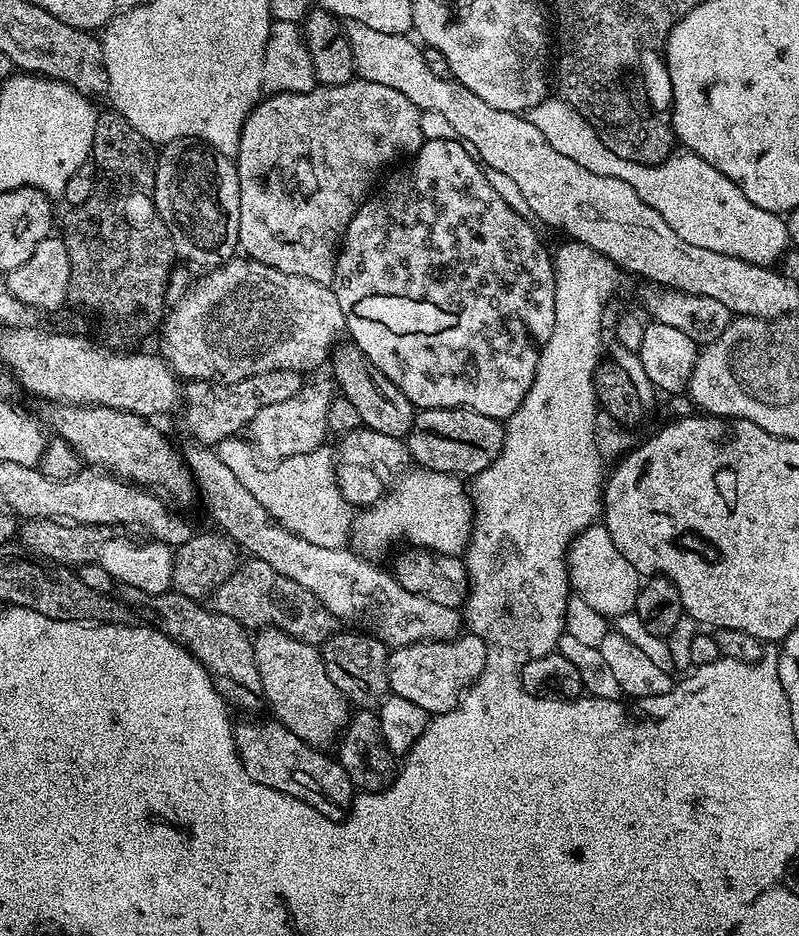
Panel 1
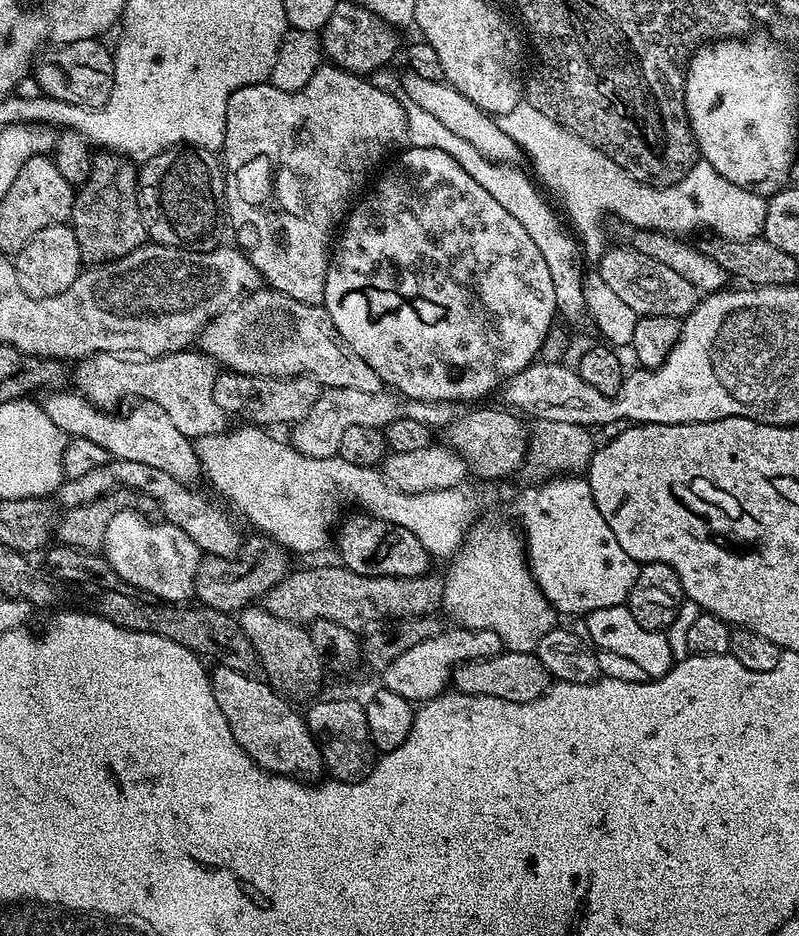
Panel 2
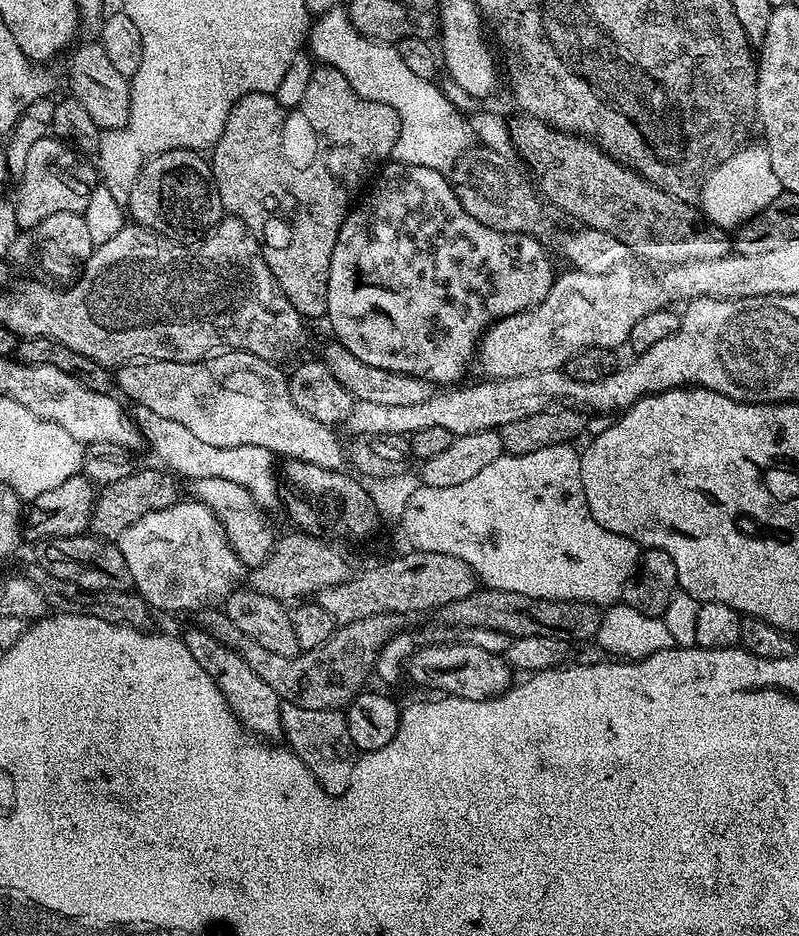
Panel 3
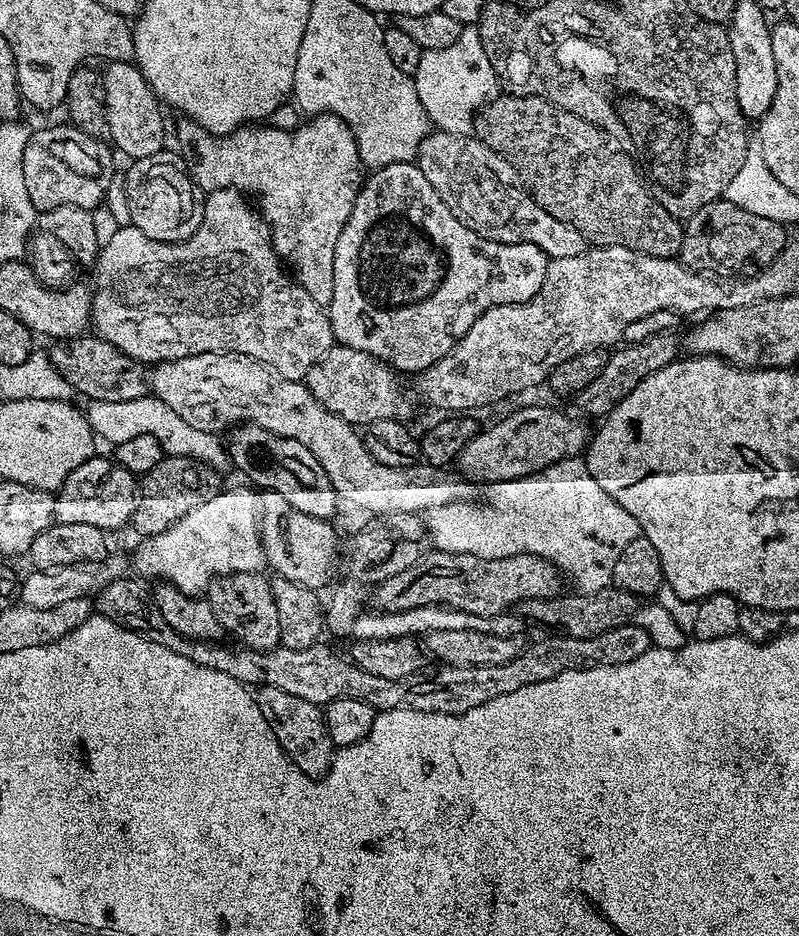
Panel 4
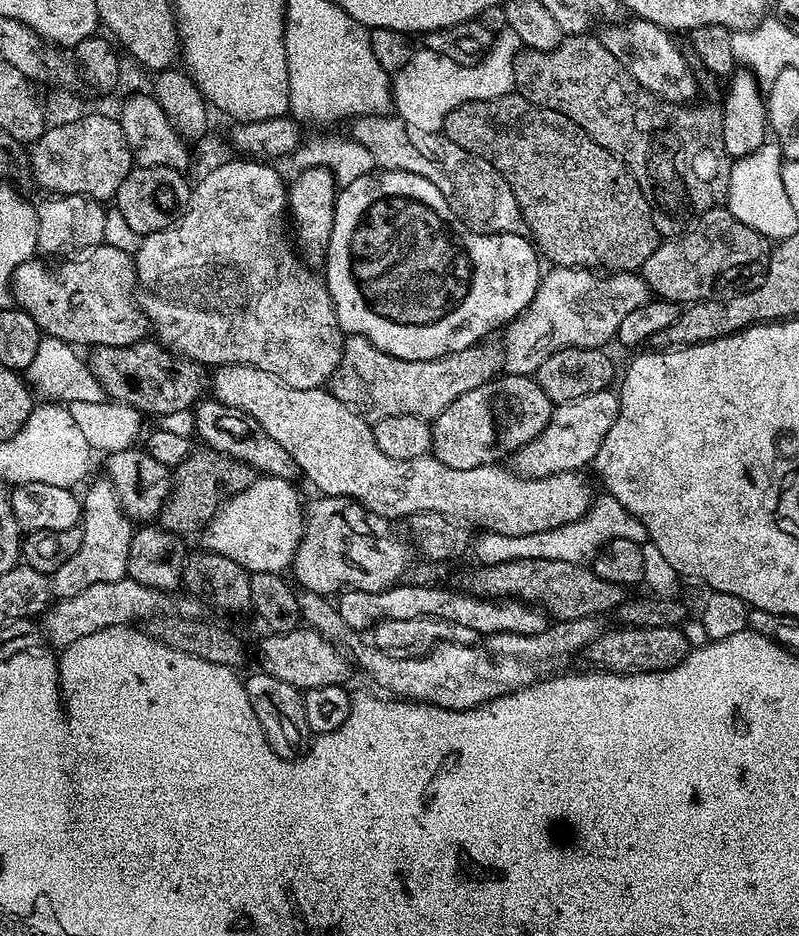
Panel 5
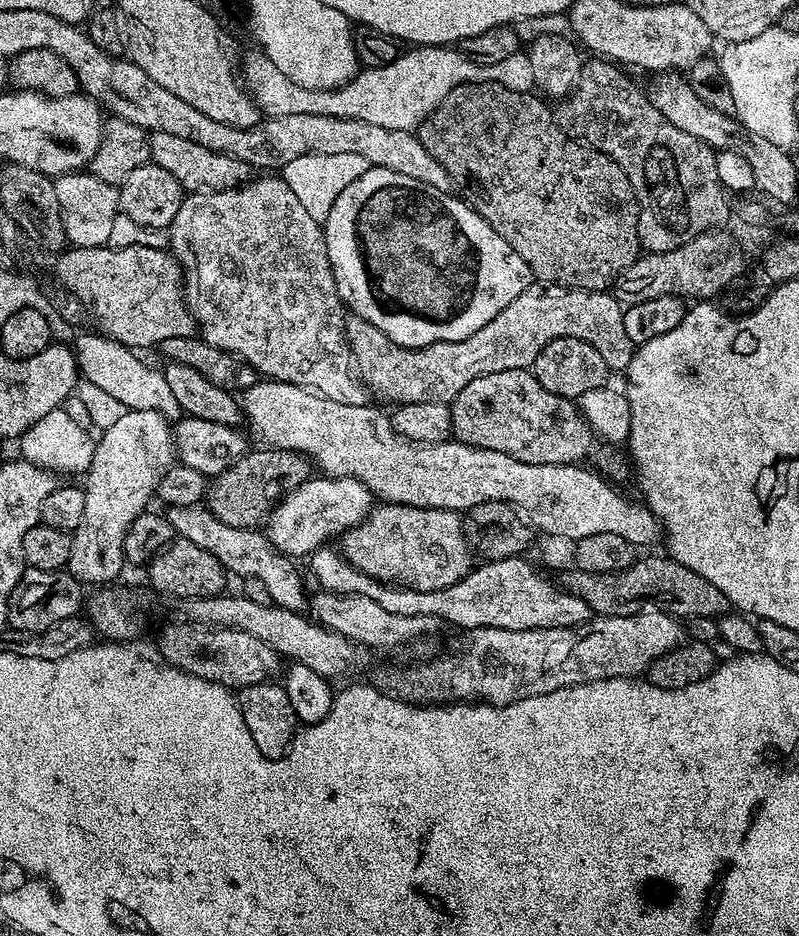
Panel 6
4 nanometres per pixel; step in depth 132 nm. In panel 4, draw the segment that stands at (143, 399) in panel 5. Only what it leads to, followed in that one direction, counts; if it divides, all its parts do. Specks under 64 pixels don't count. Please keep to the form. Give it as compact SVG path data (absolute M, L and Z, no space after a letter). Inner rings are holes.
M85 334L69 340L57 340L47 349L47 356L54 369L70 384L73 393L88 396L89 401L127 402L140 399L149 391L150 380L145 365L139 360L122 354L116 346L110 346L101 336Z

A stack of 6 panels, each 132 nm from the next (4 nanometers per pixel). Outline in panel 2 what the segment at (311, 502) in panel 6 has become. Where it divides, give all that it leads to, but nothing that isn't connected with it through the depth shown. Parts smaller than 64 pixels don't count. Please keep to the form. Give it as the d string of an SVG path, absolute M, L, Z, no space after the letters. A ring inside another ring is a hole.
M135 508L114 514L110 526L106 526L102 555L127 582L129 589L169 604L191 601L202 559L200 547L191 540L190 534L186 534L186 530L178 530L178 526L167 522L159 523L155 524L152 518Z

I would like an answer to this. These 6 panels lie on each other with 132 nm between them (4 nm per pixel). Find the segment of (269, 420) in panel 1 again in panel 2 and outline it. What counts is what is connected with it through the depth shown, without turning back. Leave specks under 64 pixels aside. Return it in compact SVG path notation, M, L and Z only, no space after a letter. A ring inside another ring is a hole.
M324 388L318 402L314 402L310 414L297 424L291 425L290 443L292 447L310 458L330 458L339 453L342 446L342 434L350 430L350 426L366 426L367 428L385 429L396 420L413 420L422 422L433 430L442 430L458 415L458 408L451 400L409 400L401 399L395 391L350 390L349 388Z

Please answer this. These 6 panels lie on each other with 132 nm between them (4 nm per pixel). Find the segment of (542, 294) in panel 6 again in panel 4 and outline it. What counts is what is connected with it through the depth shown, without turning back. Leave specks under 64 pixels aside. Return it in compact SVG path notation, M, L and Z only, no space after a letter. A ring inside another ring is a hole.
M333 343L332 348L326 350L326 354L322 354L322 358L318 358L318 362L314 362L314 366L310 366L303 383L308 385L310 394L314 394L314 398L323 408L342 417L350 425L367 426L379 420L397 419L404 422L409 419L407 416L412 412L412 404L408 401L407 394L400 389L399 379L401 380L401 377L396 369L389 364L375 360L374 357L362 350L354 350L345 344Z

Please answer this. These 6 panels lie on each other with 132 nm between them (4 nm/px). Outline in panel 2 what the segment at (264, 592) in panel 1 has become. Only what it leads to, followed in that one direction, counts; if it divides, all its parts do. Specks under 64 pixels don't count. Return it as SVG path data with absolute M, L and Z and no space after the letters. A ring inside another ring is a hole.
M335 567L289 571L288 575L282 578L282 582L275 584L262 597L262 607L274 614L274 618L286 618L301 626L310 626L315 620L325 620L338 622L338 626L353 630L364 630L373 622L408 620L411 616L435 613L444 603L443 575L425 574L414 578L359 576L349 568Z

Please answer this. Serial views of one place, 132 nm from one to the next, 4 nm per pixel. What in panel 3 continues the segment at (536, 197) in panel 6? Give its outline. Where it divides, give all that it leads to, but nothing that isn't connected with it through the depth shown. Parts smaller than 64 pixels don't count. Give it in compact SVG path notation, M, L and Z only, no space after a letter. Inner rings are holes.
M516 114L507 123L511 147L520 151L521 158L528 163L539 195L573 216L577 225L612 234L629 253L637 252L642 259L653 260L656 266L733 255L734 244L725 229L710 226L689 201L674 199L591 140L575 132L562 132L527 114Z

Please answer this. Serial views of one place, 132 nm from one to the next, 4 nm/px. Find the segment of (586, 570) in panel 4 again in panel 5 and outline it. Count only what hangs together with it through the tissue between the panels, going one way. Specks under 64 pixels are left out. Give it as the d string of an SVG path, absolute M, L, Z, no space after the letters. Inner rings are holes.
M604 494L593 503L588 513L575 520L572 524L558 526L554 530L546 530L529 536L498 536L495 532L484 532L477 535L474 540L474 556L476 552L477 561L480 564L497 564L507 560L518 558L550 558L558 562L574 562L584 564L591 561L592 557L612 540L626 538L630 542L641 545L648 540L648 531L638 518L634 518L618 502L618 498Z

